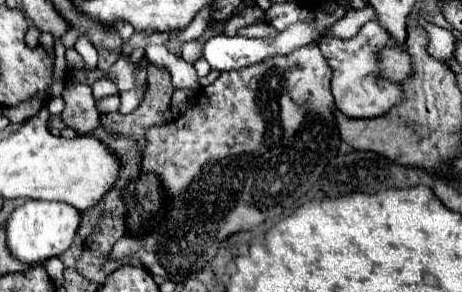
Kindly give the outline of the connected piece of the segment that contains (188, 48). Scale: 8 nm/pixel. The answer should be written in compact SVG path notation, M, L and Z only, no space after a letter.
M189 41L182 46L182 58L183 60L194 63L203 55L203 43L199 41Z

